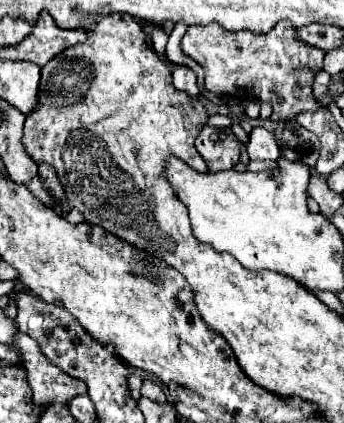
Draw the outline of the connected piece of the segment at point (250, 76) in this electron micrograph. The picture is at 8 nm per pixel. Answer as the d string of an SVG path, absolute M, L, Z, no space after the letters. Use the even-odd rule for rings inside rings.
M279 22L267 34L255 34L243 30L231 34L221 26L187 26L187 32L181 40L181 50L193 58L205 70L205 88L213 94L237 98L237 100L261 100L273 106L271 120L291 120L299 112L319 110L321 104L313 100L311 84L315 74L323 68L325 52L309 46L297 38L291 22ZM281 24L289 24L283 26Z

